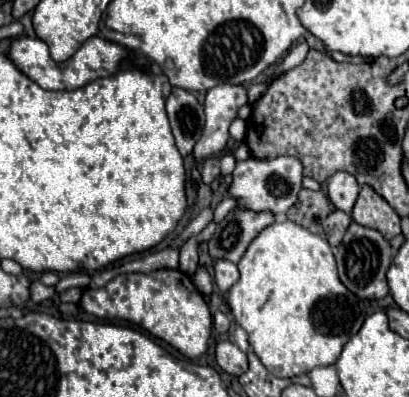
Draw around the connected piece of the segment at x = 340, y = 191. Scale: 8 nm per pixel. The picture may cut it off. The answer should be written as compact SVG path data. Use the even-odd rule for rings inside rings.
M337 172L327 182L329 182L329 200L335 204L337 210L351 214L355 200L359 196L359 184L355 176L349 172Z

